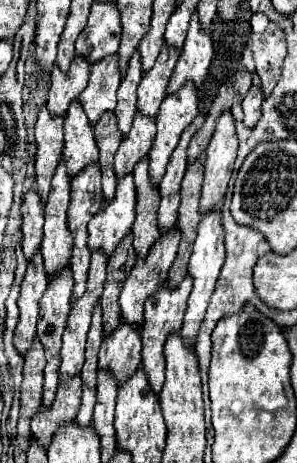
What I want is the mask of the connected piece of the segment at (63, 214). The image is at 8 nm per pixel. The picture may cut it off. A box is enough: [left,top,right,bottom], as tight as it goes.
[41,158,73,276]

